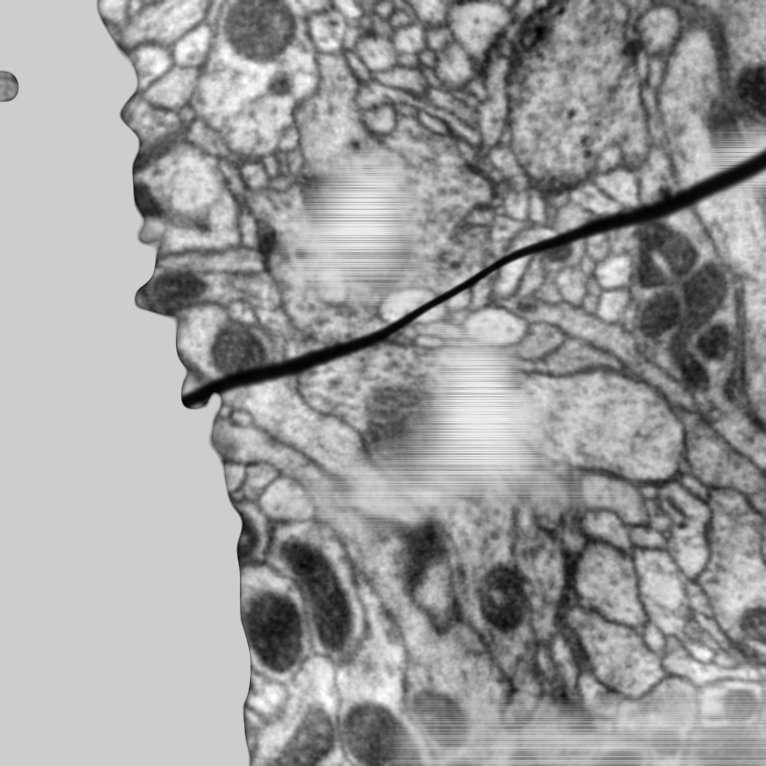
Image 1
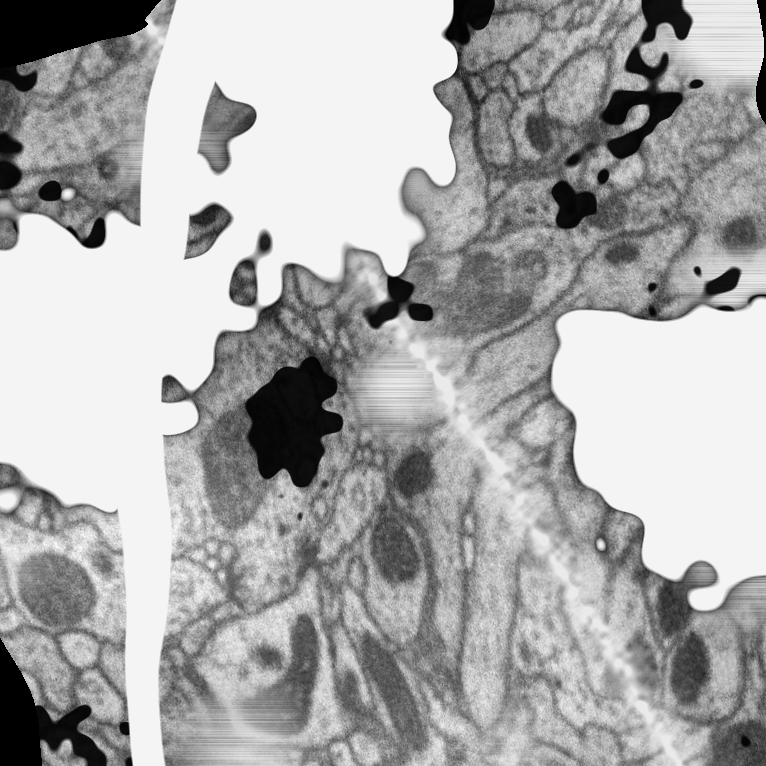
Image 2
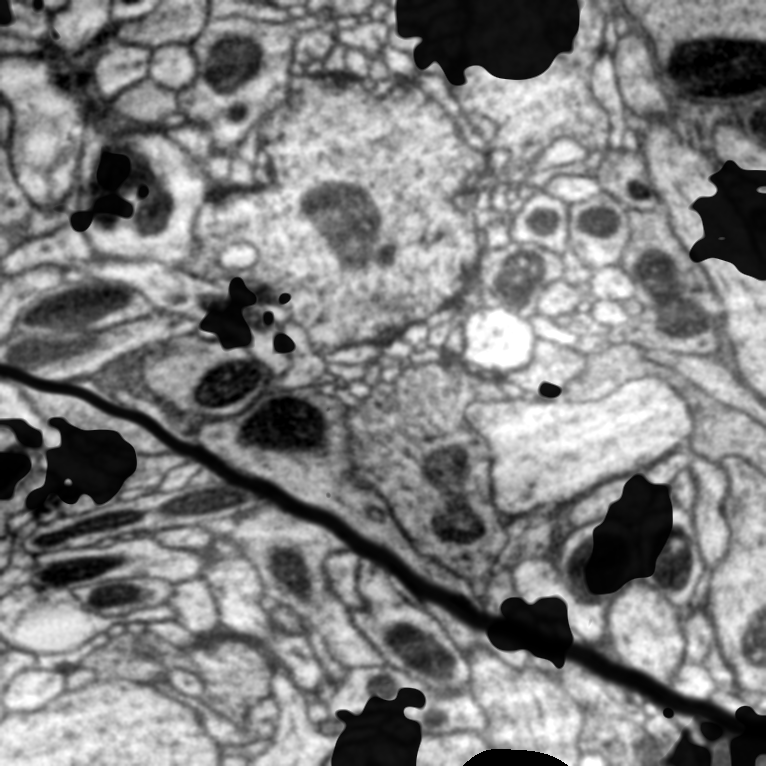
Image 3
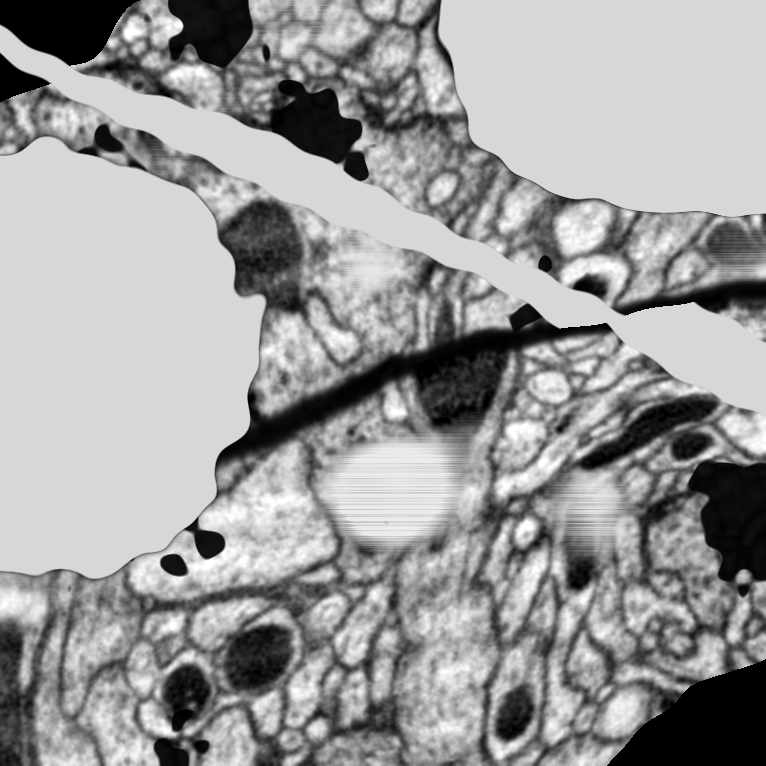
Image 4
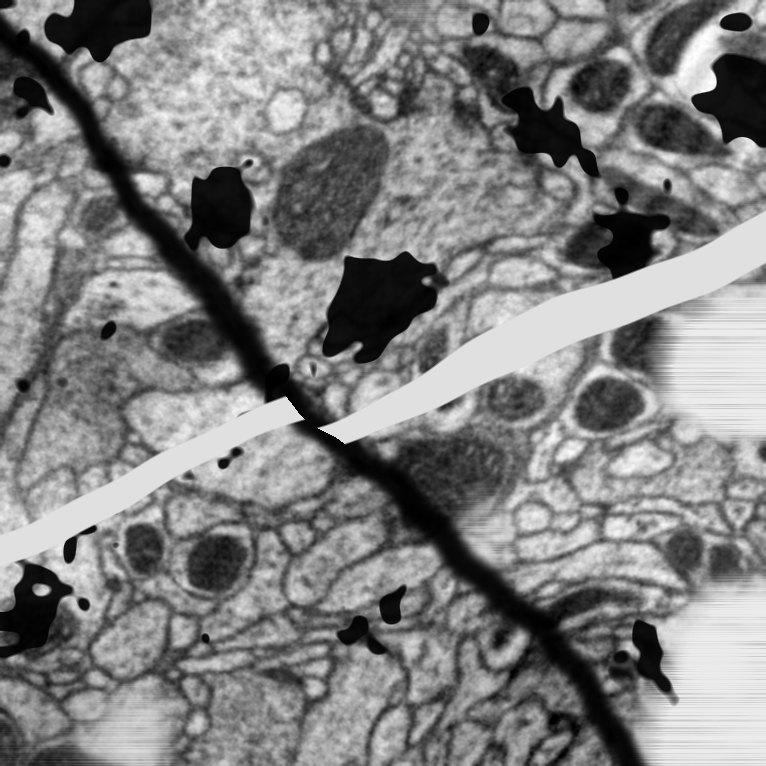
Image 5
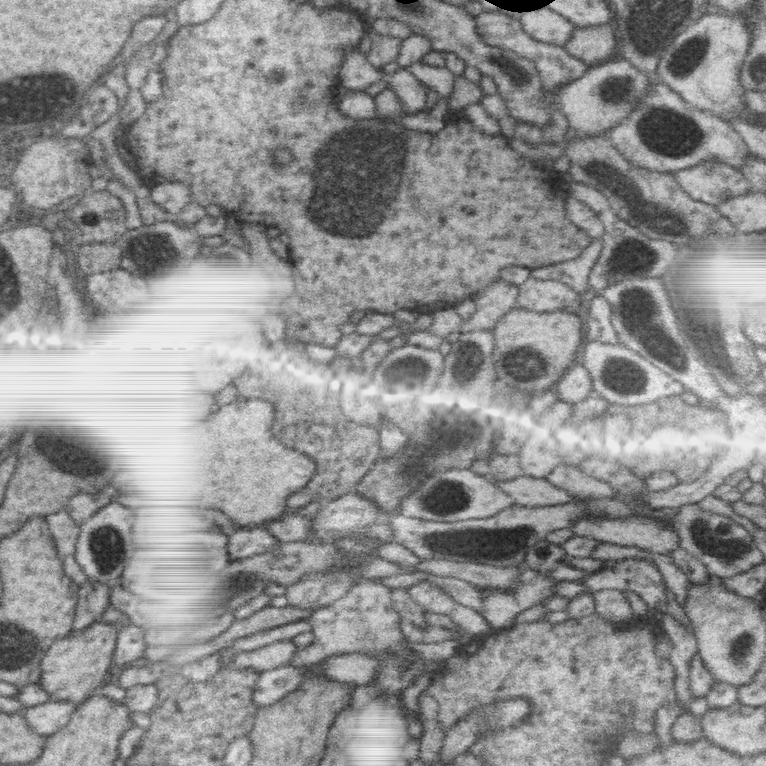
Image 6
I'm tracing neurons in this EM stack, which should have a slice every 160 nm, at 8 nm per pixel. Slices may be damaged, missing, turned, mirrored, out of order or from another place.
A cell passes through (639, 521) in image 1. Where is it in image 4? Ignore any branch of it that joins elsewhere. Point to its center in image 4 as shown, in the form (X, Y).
(211, 625)

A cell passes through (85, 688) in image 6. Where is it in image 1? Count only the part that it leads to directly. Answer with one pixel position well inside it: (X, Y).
(609, 577)

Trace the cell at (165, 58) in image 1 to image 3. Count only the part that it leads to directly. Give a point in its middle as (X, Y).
(123, 67)

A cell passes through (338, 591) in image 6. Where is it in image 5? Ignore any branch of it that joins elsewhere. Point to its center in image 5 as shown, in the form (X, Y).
(389, 573)

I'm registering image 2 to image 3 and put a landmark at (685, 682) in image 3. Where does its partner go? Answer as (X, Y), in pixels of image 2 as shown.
(609, 23)

